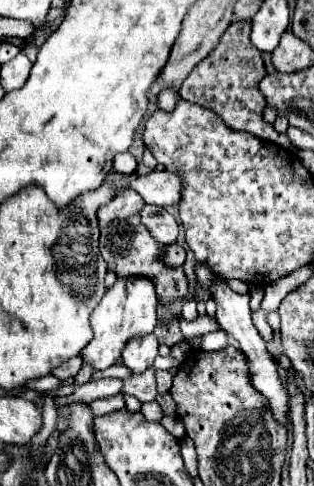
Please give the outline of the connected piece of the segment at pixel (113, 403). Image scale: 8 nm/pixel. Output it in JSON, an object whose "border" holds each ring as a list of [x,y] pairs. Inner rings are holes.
{"border":[[[121,393],[113,395],[113,397],[107,397],[107,399],[99,399],[99,401],[93,401],[91,405],[91,411],[93,415],[103,415],[103,413],[109,413],[109,411],[115,411],[115,409],[123,409],[125,407],[125,399]]]}

